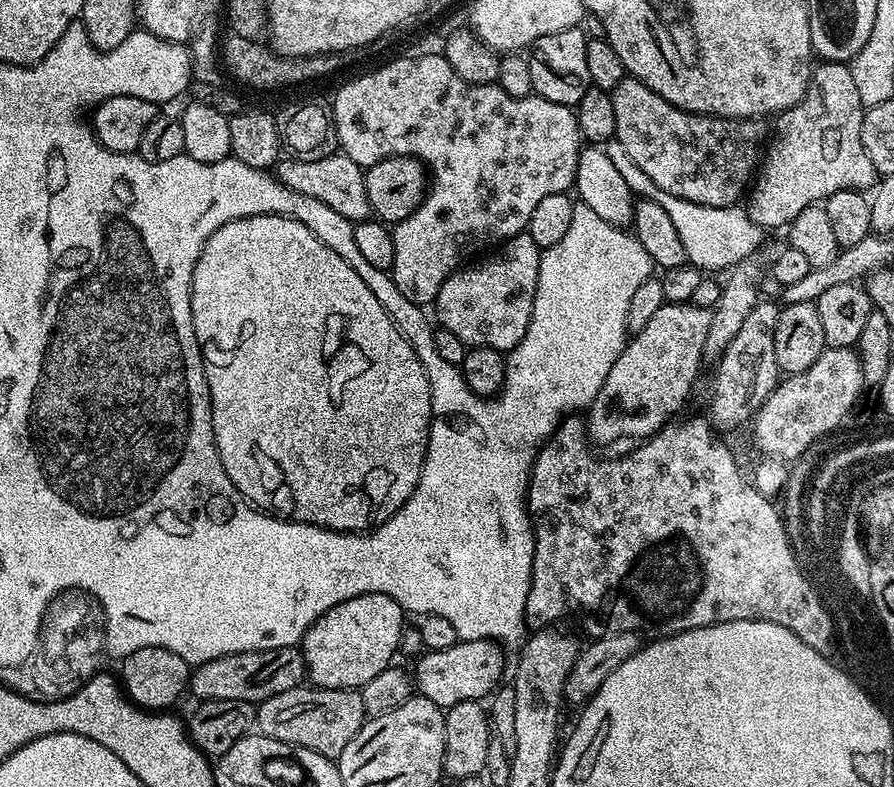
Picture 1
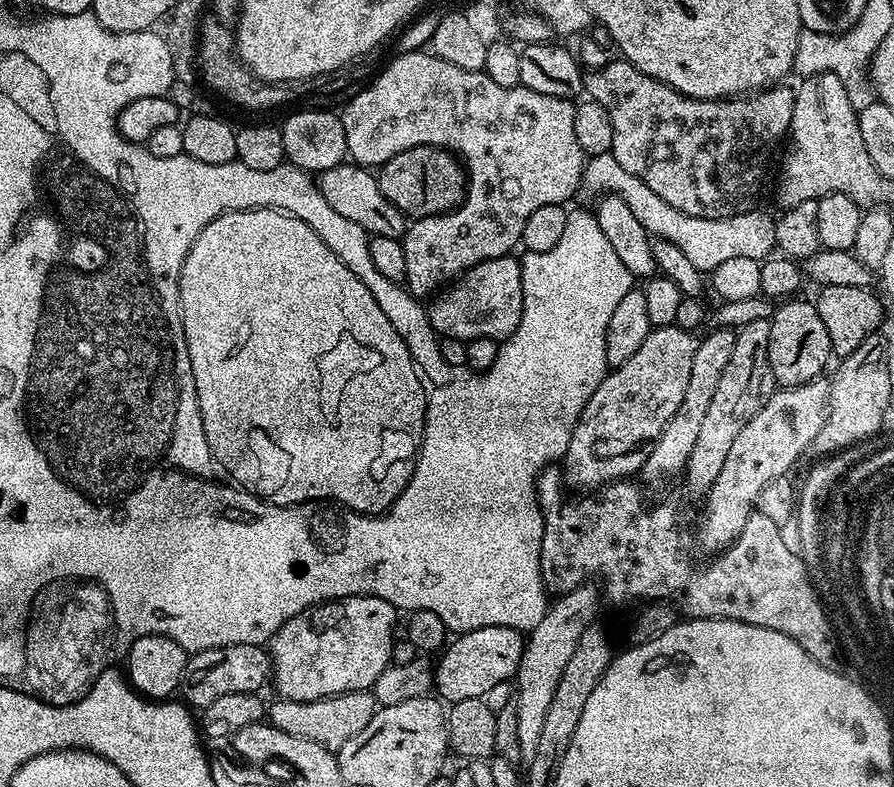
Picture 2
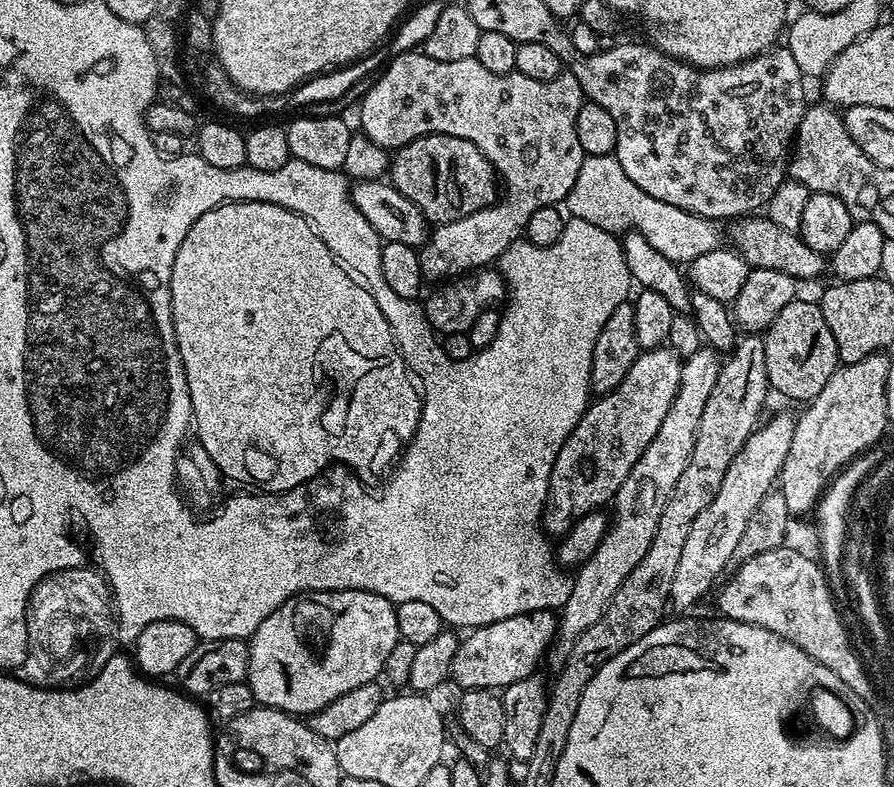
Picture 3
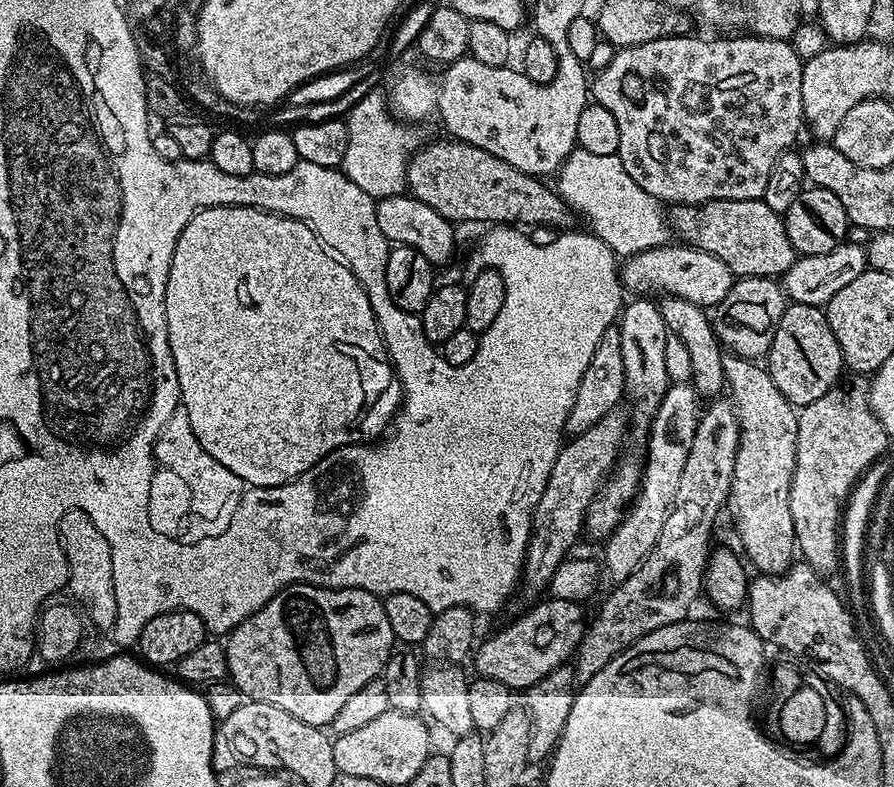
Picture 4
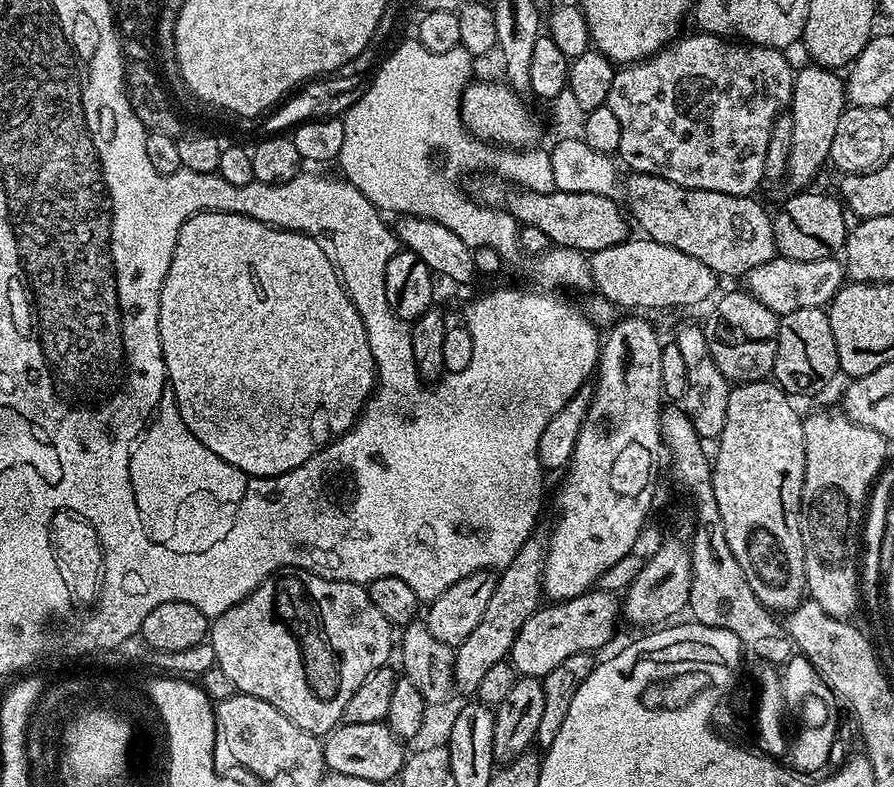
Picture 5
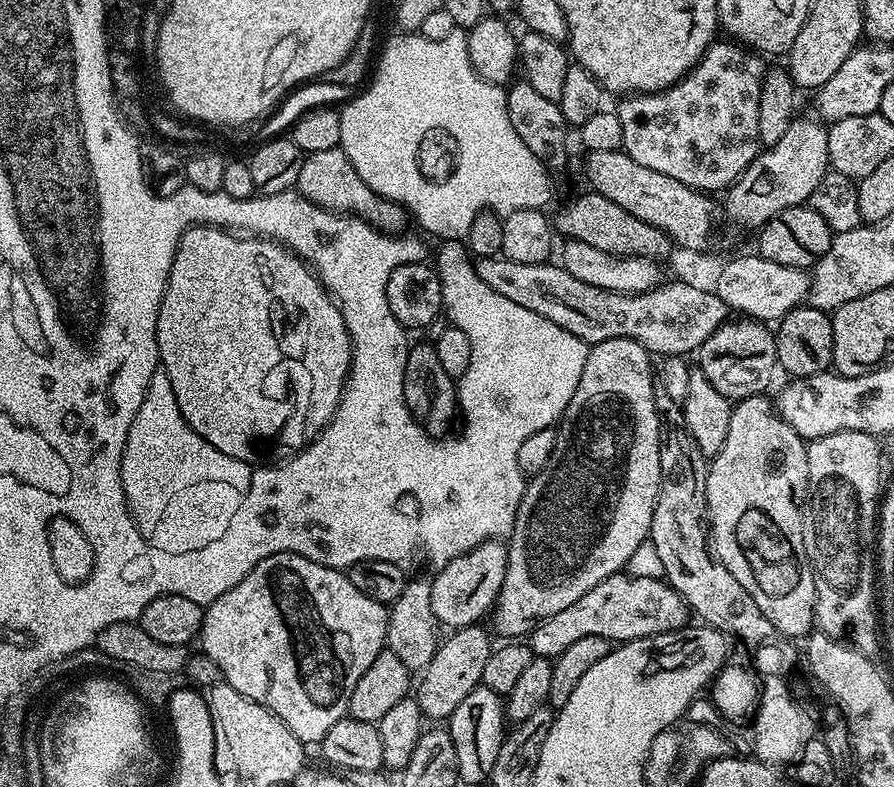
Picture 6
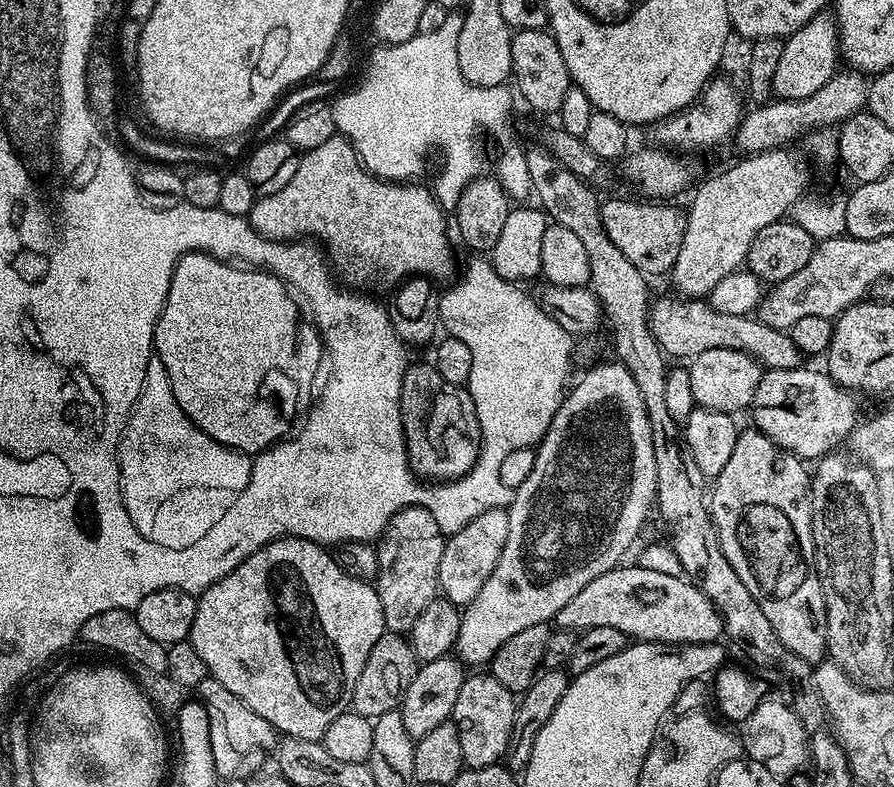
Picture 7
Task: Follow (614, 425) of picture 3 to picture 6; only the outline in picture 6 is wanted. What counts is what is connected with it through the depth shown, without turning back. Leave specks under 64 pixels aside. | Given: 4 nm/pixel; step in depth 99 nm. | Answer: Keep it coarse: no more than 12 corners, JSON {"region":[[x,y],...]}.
{"region":[[480,624],[439,641],[414,698],[447,721],[481,687],[494,643]]}

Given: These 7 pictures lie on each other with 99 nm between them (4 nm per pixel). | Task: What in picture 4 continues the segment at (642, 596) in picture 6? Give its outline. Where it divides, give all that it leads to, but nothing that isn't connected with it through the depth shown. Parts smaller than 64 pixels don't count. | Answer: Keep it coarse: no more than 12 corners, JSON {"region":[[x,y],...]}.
{"region":[[547,599],[475,649],[483,679],[526,690],[573,659],[585,605]]}

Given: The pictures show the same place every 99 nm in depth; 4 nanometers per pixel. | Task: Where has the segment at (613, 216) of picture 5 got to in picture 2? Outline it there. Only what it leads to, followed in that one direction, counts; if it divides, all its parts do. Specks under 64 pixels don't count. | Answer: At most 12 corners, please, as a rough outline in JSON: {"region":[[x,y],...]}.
{"region":[[414,146],[379,165],[382,194],[408,218],[464,201],[453,153]]}

